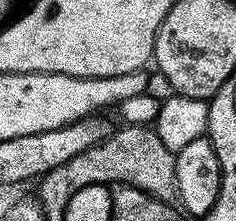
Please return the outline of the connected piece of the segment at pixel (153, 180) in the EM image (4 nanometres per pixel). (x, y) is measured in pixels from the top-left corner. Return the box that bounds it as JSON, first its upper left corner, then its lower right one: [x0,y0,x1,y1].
[81,124,179,205]

